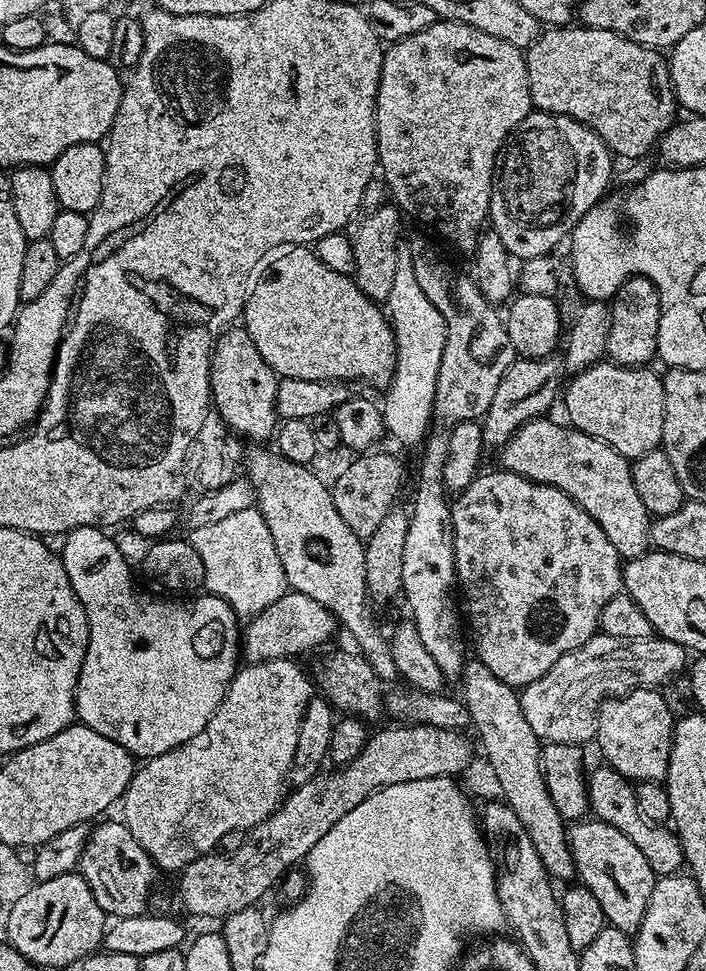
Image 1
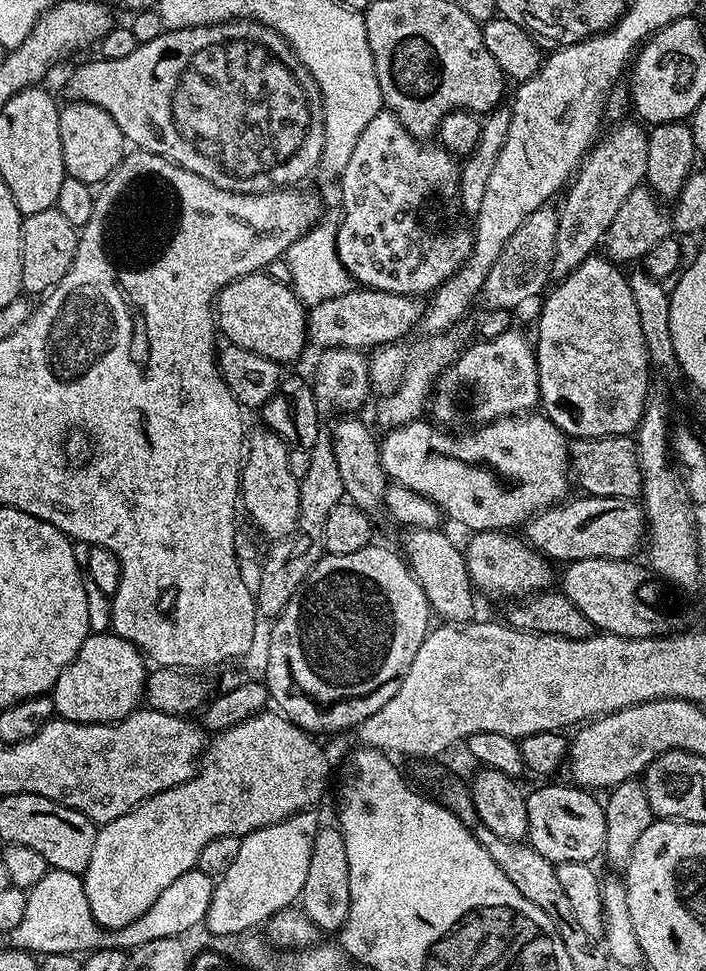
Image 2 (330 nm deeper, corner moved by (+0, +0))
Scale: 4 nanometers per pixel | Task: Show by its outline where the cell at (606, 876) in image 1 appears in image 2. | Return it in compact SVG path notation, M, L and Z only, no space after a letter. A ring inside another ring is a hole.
M571 783L548 784L545 788L536 788L533 792L527 793L526 818L528 819L527 843L542 858L546 858L550 863L558 865L566 862L582 862L587 864L595 861L595 856L599 857L604 851L604 839L606 838L606 818L604 817L604 805L598 799L595 800L591 791Z

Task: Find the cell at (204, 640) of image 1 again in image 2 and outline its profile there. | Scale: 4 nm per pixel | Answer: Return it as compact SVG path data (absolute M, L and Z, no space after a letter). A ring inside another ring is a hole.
M107 631L89 634L76 659L62 670L50 693L56 716L79 724L112 724L141 707L144 699L145 657L139 648Z

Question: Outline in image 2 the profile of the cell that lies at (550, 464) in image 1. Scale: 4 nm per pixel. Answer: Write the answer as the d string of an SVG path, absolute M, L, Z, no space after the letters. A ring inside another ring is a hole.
M521 414L497 417L488 424L464 431L468 432L455 436L452 433L455 431L445 430L424 418L385 431L388 433L384 440L382 436L379 441L380 462L384 473L391 483L401 484L414 490L414 494L422 494L433 500L447 519L449 516L454 523L469 528L468 532L472 534L519 529L536 513L569 499L570 440L547 416Z

